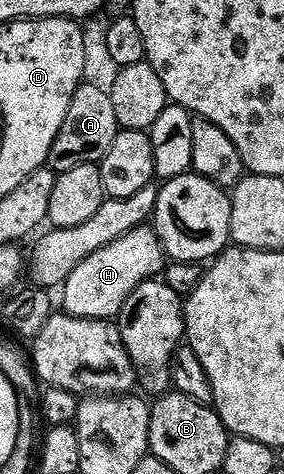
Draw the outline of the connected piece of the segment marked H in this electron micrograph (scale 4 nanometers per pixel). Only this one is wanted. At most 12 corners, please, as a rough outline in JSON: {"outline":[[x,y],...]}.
{"outline":[[149,226],[96,249],[61,288],[61,310],[117,320],[162,271]]}

